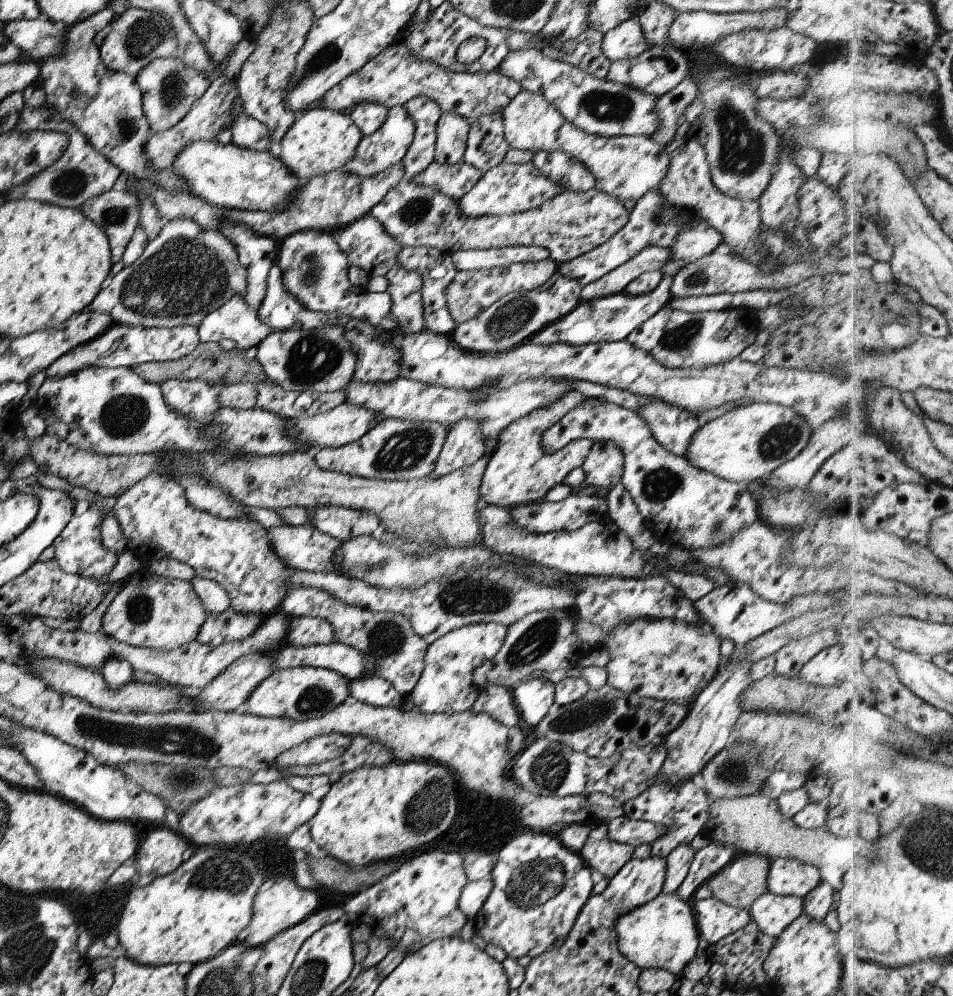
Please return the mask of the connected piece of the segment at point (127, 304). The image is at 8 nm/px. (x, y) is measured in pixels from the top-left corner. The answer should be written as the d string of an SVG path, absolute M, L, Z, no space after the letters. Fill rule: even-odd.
M171 219L161 227L161 230L157 233L157 236L149 241L145 248L141 251L141 254L133 260L129 266L124 266L119 272L117 272L111 279L111 283L105 288L101 289L96 297L86 306L83 311L93 311L103 314L108 314L113 323L119 325L129 326L144 326L144 327L165 327L166 329L171 327L178 327L181 325L189 325L197 328L201 324L201 320L205 318L210 312L217 310L224 302L227 302L232 296L240 296L243 298L246 292L246 270L239 264L238 254L234 244L225 238L219 231L204 229L200 227L193 219Z

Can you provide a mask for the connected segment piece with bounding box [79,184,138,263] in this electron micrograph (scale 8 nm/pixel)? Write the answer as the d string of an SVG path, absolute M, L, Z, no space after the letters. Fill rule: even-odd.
M117 184L100 195L84 200L79 212L104 230L112 262L121 260L138 221L136 197Z

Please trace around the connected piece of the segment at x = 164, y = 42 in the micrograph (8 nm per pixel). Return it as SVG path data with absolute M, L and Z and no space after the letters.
M129 7L109 24L111 30L98 46L98 55L101 62L112 71L121 71L134 77L141 68L157 57L174 55L176 42L170 24L157 13Z

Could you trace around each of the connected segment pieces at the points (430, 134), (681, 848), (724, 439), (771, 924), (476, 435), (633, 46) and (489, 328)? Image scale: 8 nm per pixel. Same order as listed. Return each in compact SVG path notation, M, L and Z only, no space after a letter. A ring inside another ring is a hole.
M415 97L405 101L402 107L408 112L414 124L412 141L409 143L401 160L407 181L420 173L434 157L436 122L441 115L440 108L434 100Z
M679 845L666 856L666 867L661 893L668 895L677 890L677 887L687 874L694 852L689 845Z
M777 403L734 406L721 416L702 422L693 432L683 457L690 465L734 483L763 480L772 470L791 460L807 444L812 429L791 407Z
M769 891L759 895L753 902L750 908L747 910L750 916L750 920L753 921L759 931L764 935L769 935L774 939L779 936L785 927L793 922L801 913L803 913L802 898L796 896L781 896L774 895Z
M461 419L449 426L429 476L436 479L452 470L469 466L484 454L484 438L477 421Z
M636 15L608 30L601 39L601 50L610 62L633 58L648 48Z
M555 271L539 288L502 296L477 316L453 327L448 335L461 350L469 352L495 355L511 350L548 324L569 314L580 302L580 288L576 280L565 278Z

